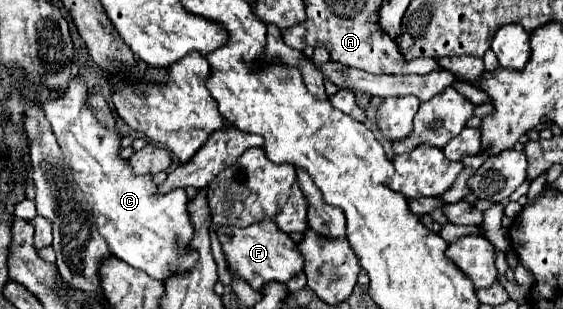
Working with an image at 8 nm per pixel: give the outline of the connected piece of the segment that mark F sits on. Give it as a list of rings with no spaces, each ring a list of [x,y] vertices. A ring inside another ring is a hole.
[[[263,218],[263,222],[255,222],[247,228],[219,226],[215,232],[217,232],[217,238],[221,242],[227,268],[235,276],[247,280],[247,284],[253,290],[259,290],[265,282],[271,282],[271,280],[287,282],[297,272],[303,270],[303,256],[301,256],[297,244],[285,232],[281,232],[275,226],[275,222],[271,222],[267,218]]]

